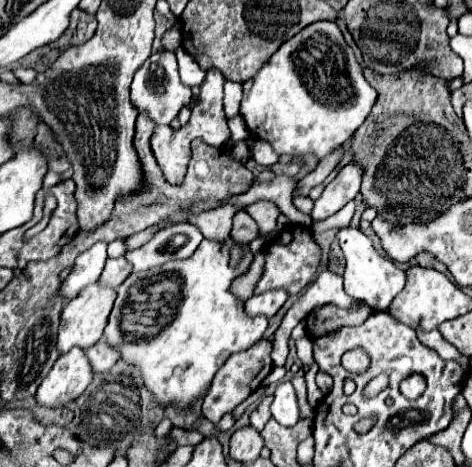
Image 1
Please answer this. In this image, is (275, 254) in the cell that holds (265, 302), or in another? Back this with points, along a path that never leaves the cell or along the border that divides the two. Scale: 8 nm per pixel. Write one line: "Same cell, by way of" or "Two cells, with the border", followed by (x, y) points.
Two cells, with the border (254, 294), (265, 293), (271, 291), (272, 289), (284, 288), (285, 292), (289, 293), (289, 296)

